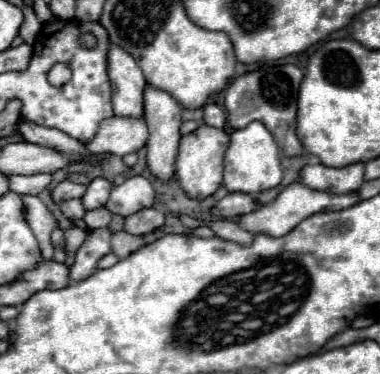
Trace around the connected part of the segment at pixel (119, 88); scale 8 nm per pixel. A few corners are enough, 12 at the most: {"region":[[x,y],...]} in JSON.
{"region":[[111,44],[113,112],[143,116],[145,76]]}

